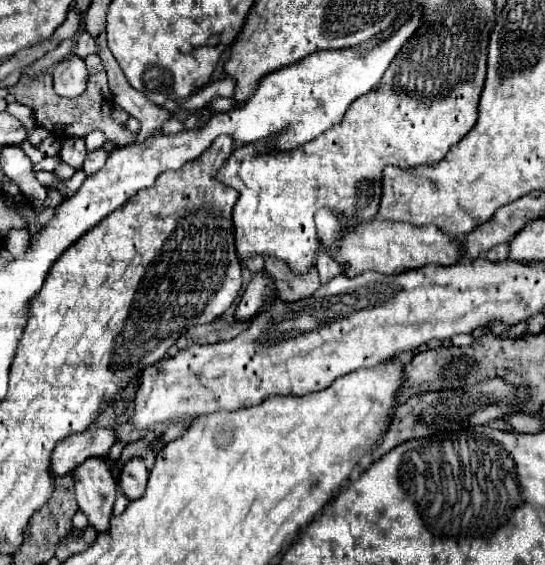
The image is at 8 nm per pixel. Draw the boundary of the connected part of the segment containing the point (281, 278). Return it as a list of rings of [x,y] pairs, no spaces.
[[[267,257],[265,259],[265,271],[273,279],[275,289],[279,293],[279,299],[285,303],[311,297],[321,285],[315,267],[305,275],[293,275],[283,261]]]

